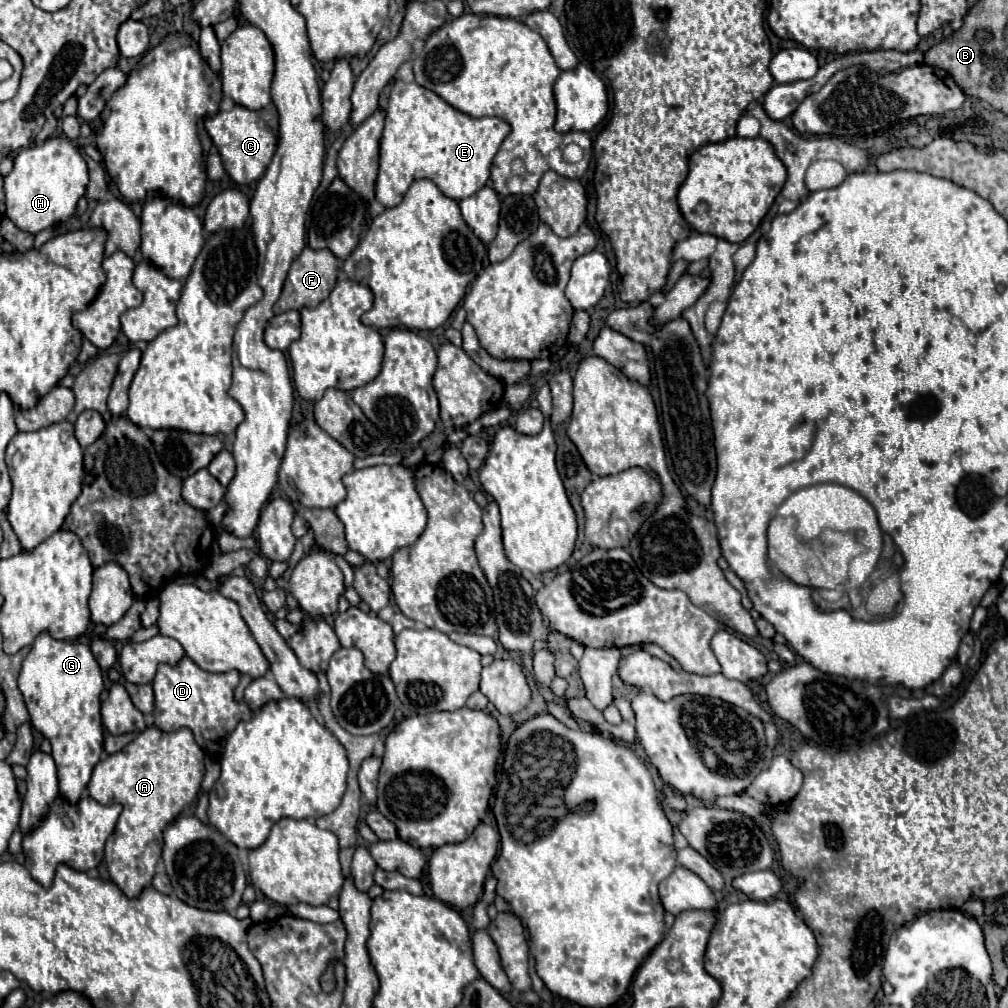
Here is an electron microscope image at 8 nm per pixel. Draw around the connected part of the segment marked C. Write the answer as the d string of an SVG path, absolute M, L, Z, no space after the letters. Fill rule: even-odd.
M268 104L262 110L234 106L228 112L218 112L214 118L208 118L204 126L222 156L226 172L236 184L250 184L264 174L278 144L278 112L274 104Z

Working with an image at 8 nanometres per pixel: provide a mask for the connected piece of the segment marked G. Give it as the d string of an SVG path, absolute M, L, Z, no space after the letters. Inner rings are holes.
M42 632L22 662L18 688L24 696L32 726L48 740L52 738L52 758L58 768L60 792L76 804L90 782L92 768L100 762L104 740L100 718L104 678L90 646L82 642L56 640L48 632Z

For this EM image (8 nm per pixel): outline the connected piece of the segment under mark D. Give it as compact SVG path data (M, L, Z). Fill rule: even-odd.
M184 656L176 664L160 664L158 672L152 680L154 686L154 726L164 732L172 732L178 728L190 728L194 732L196 742L208 754L218 758L224 750L226 738L232 734L240 720L250 720L252 712L246 704L234 700L234 688L238 686L240 672L230 670L222 674L212 674L198 668L188 656Z

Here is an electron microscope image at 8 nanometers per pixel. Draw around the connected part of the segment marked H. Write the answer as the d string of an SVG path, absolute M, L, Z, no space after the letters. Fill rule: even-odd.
M52 136L44 144L22 148L14 158L12 172L4 178L6 216L32 234L52 228L56 222L68 222L78 200L86 194L88 166L68 138Z

